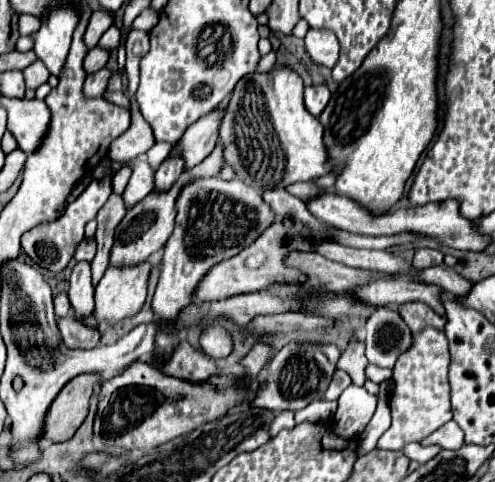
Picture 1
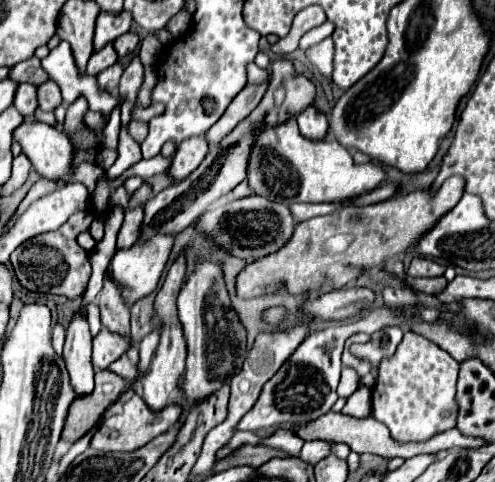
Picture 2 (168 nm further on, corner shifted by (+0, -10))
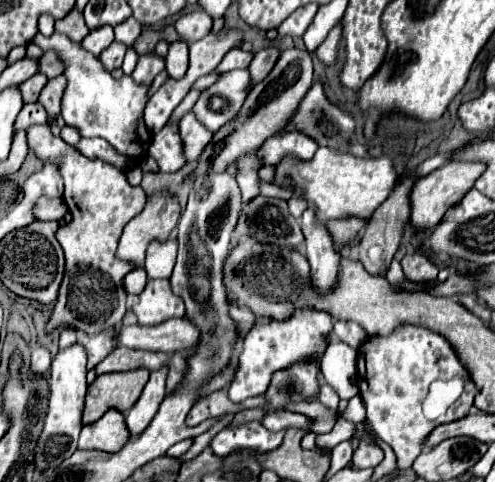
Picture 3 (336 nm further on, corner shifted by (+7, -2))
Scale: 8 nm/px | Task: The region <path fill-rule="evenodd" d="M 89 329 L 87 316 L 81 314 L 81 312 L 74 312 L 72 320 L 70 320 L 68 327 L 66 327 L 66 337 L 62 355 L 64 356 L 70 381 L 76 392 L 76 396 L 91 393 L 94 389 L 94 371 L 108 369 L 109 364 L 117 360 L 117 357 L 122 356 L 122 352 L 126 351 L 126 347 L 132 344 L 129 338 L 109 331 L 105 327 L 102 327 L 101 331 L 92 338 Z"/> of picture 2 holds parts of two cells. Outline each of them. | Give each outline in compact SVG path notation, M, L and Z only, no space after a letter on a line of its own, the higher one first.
M74 312L66 327L62 355L76 396L91 393L94 389L94 367L91 360L92 337L85 314Z
M102 327L101 331L92 338L91 360L95 370L108 369L117 357L122 356L127 346L131 346L129 338Z

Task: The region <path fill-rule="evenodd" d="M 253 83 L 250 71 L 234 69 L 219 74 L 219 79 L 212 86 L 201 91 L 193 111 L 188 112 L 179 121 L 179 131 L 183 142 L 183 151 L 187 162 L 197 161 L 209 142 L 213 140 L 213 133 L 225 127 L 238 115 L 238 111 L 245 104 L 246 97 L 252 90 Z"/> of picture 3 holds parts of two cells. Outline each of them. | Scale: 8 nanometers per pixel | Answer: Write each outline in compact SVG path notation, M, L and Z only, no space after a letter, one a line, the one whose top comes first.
M234 69L219 74L219 79L215 84L201 91L201 95L193 106L195 116L211 132L218 132L222 127L225 127L226 123L231 122L238 115L238 111L245 104L246 97L248 97L252 87L251 74L247 69Z
M194 111L185 114L179 121L179 131L187 162L196 162L209 142L213 140L213 132L198 121Z

